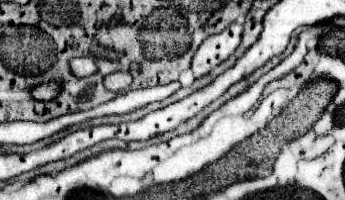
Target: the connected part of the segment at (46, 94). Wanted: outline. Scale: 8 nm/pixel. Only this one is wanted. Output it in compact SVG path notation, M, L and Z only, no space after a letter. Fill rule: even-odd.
M43 83L43 85L35 87L35 89L31 89L31 95L35 99L39 99L39 101L51 101L51 99L57 97L57 93L59 93L57 83Z

